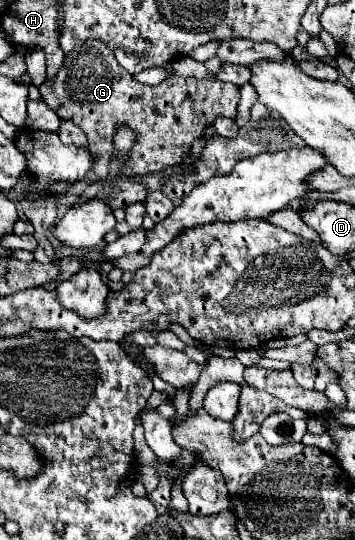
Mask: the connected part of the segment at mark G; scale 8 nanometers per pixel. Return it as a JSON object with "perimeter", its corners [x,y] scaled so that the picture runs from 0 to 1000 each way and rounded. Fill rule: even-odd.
{"perimeter":[[[242,76],[192,98],[169,135],[130,146],[113,157],[113,172],[118,187],[135,191],[169,220],[203,224],[242,246],[248,272],[270,291],[265,320],[282,331],[304,328],[304,298],[321,276],[315,265],[327,235],[361,231],[389,246],[389,261],[344,317],[366,328],[394,328],[513,302],[518,283],[541,272],[541,261],[575,250],[575,239],[603,228],[608,213],[648,220],[665,217],[665,194],[676,183],[665,157],[603,143],[479,143],[434,161],[400,157],[327,117],[315,94],[287,76]]]}

